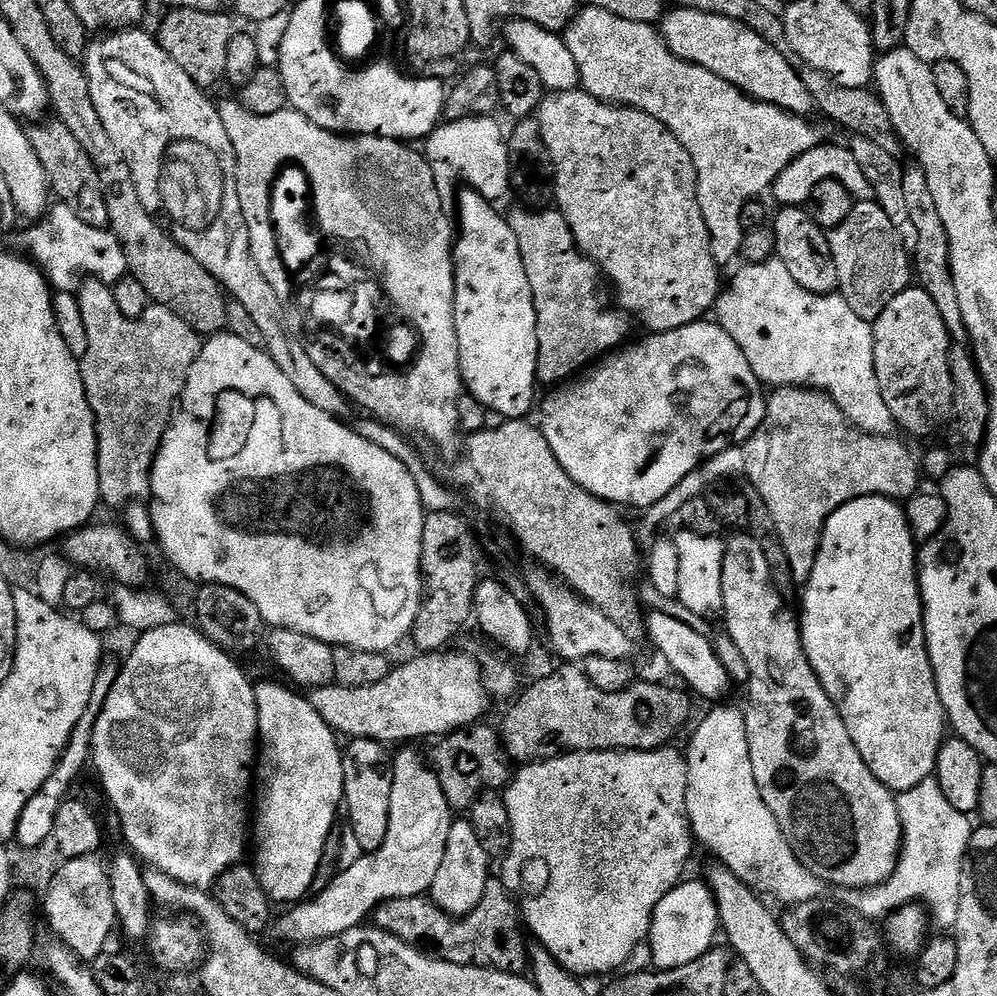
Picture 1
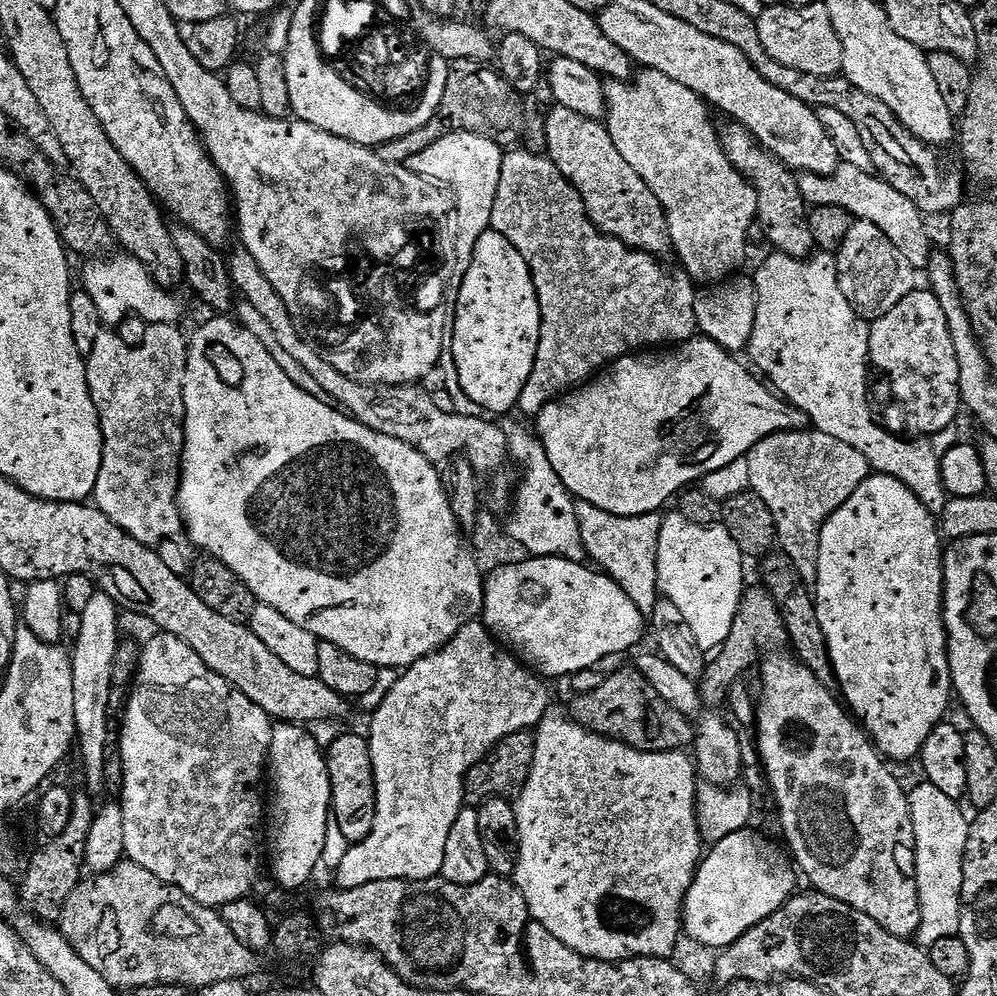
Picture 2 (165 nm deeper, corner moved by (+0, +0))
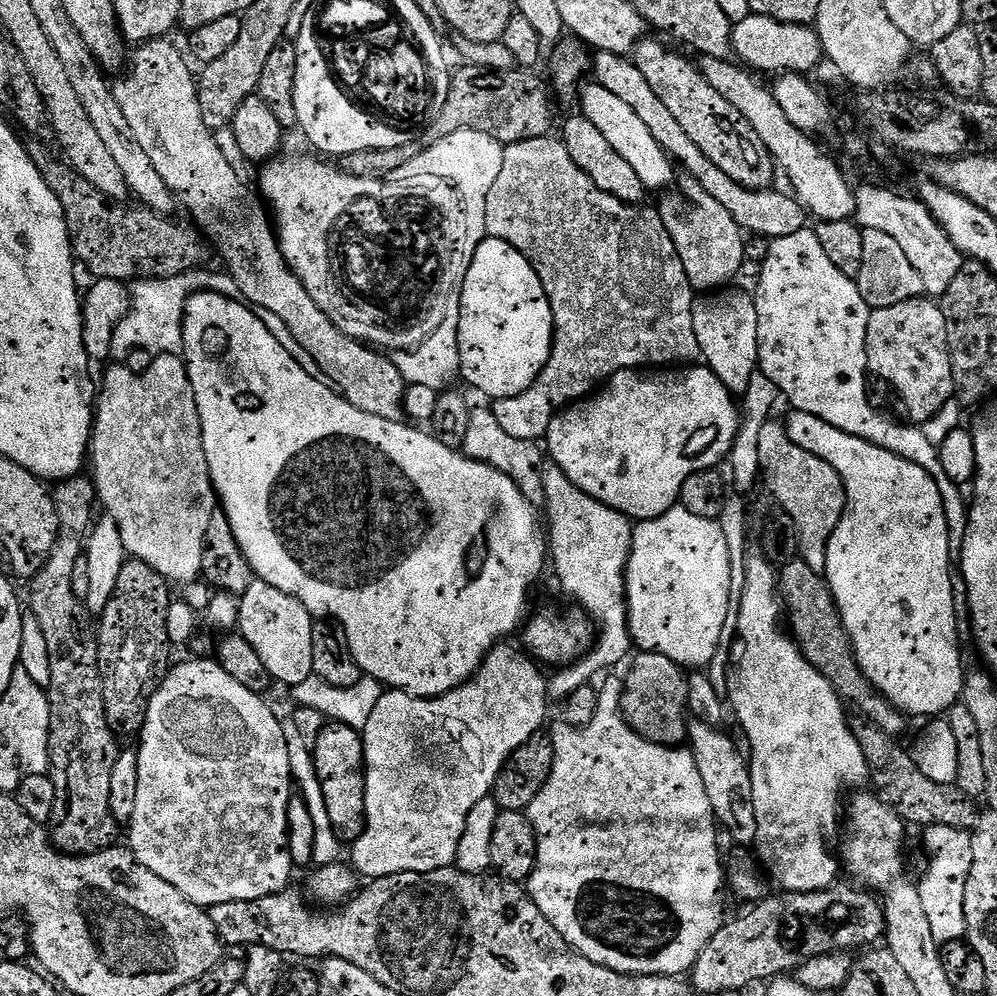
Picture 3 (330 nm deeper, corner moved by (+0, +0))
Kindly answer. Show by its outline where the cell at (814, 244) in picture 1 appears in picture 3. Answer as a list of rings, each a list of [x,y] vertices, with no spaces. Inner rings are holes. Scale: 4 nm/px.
[[[645,38],[634,49],[634,63],[653,87],[654,94],[665,103],[665,107],[669,107],[670,114],[681,123],[682,130],[714,166],[747,189],[773,187],[778,169],[765,142],[754,126],[706,81],[694,62],[692,64],[656,40]]]

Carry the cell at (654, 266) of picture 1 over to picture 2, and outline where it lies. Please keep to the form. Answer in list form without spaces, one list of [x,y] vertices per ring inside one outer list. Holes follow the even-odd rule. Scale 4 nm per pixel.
[[[556,106],[553,107],[552,113],[548,115],[546,122],[546,138],[548,139],[547,155],[558,166],[558,170],[562,170],[564,177],[571,182],[574,190],[578,190],[580,201],[586,206],[586,214],[594,222],[594,226],[599,232],[605,232],[607,236],[612,236],[615,240],[621,240],[626,246],[636,248],[639,252],[649,252],[650,255],[657,258],[663,257],[663,252],[666,253],[670,248],[670,239],[668,237],[668,223],[666,222],[666,214],[662,210],[662,206],[658,202],[658,198],[654,196],[650,190],[650,186],[646,186],[646,182],[642,182],[642,178],[638,178],[638,174],[634,174],[630,162],[626,162],[626,158],[622,158],[622,154],[618,154],[618,146],[614,146],[614,142],[610,138],[607,127],[599,120],[591,120],[582,114],[578,114],[574,110],[566,110],[565,108]]]

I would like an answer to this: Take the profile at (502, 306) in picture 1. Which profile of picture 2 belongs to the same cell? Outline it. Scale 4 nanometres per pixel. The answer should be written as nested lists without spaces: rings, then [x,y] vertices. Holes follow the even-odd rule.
[[[491,230],[484,232],[474,248],[473,261],[470,262],[470,268],[466,271],[465,280],[461,284],[460,293],[457,296],[456,318],[450,324],[453,328],[453,346],[454,365],[457,366],[458,382],[461,383],[462,390],[466,392],[467,397],[473,402],[478,402],[485,413],[508,412],[511,408],[515,409],[520,403],[522,386],[526,386],[526,378],[530,378],[530,370],[534,370],[534,358],[538,354],[538,342],[540,341],[540,299],[536,296],[534,282],[532,281],[532,271],[528,269],[526,258],[518,254],[518,250],[502,234]]]

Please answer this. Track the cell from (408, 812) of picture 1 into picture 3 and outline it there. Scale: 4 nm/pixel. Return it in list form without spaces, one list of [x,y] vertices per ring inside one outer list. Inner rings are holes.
[[[501,642],[495,648],[491,648],[484,658],[483,664],[471,678],[464,684],[459,684],[451,692],[441,696],[411,696],[403,690],[388,690],[374,706],[374,714],[370,714],[370,722],[362,730],[364,738],[364,781],[366,782],[366,822],[364,833],[351,845],[350,863],[361,877],[369,881],[377,880],[383,876],[393,876],[403,872],[433,872],[439,868],[450,868],[455,865],[458,854],[458,842],[462,842],[462,830],[466,830],[466,818],[470,818],[470,810],[482,802],[482,798],[492,795],[492,787],[496,784],[498,774],[504,763],[535,734],[545,726],[544,719],[548,716],[550,701],[548,698],[548,680],[540,673],[541,665],[527,651],[519,647],[511,648],[508,642]]]

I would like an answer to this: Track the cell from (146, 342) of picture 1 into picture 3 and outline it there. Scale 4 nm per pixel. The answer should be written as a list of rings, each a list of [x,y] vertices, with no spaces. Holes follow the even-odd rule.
[[[156,356],[153,365],[150,366],[150,370],[146,370],[145,373],[134,374],[125,366],[112,366],[108,373],[104,376],[104,388],[99,389],[98,403],[94,408],[94,423],[92,425],[92,447],[90,449],[90,476],[96,486],[96,499],[99,507],[110,517],[114,518],[114,522],[118,522],[118,530],[122,534],[122,546],[125,553],[131,559],[141,560],[146,562],[146,566],[150,566],[154,570],[158,570],[158,574],[162,574],[164,579],[171,582],[173,585],[183,586],[199,581],[202,576],[202,554],[204,553],[204,547],[206,546],[206,530],[210,527],[210,518],[218,511],[218,489],[212,484],[212,469],[206,462],[206,450],[204,449],[204,418],[198,414],[198,402],[196,401],[196,386],[190,382],[190,374],[188,373],[187,363],[180,356]]]

